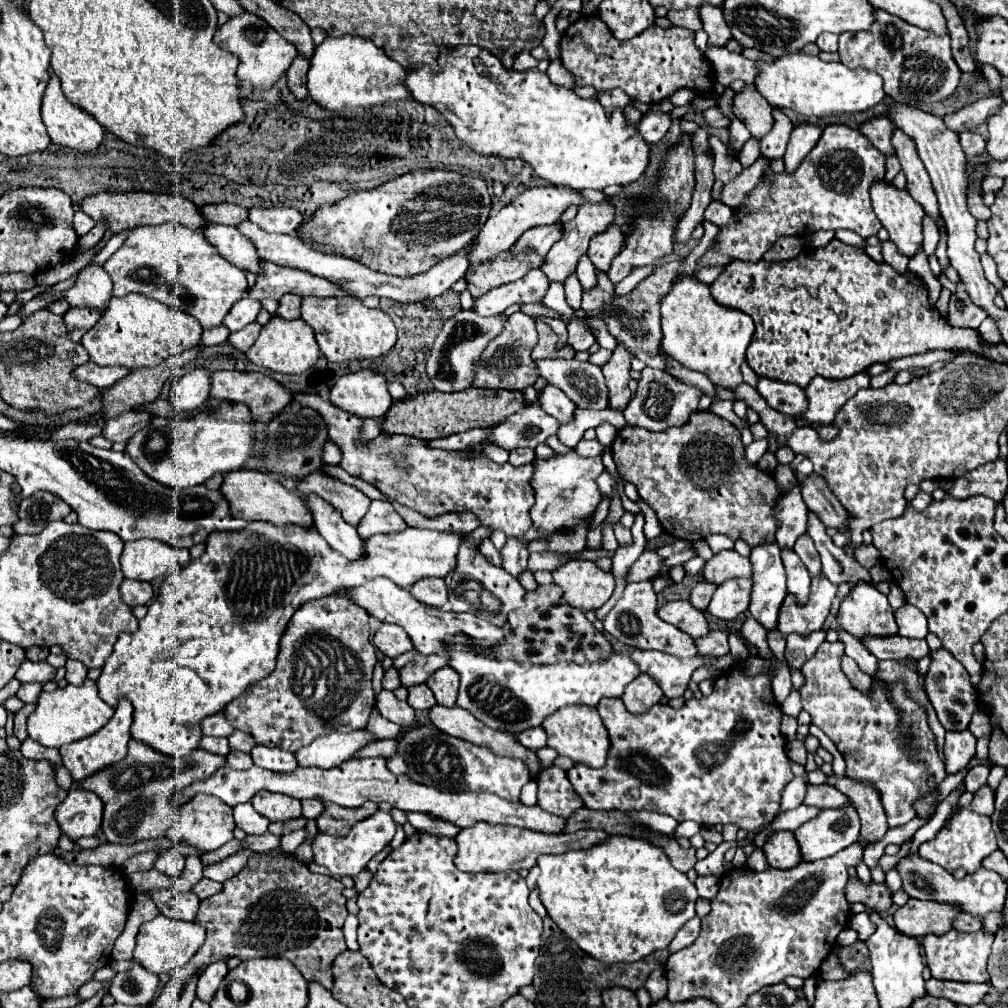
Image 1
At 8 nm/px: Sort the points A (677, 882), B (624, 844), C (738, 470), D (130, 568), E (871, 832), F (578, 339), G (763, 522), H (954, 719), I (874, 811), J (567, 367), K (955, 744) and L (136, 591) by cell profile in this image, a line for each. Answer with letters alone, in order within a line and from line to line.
A B
C G
D
E I
F
H
J
K
L

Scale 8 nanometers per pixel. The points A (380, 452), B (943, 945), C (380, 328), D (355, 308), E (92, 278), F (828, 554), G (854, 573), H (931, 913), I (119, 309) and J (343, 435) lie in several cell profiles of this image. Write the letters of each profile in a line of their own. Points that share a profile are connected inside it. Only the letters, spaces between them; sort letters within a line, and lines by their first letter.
A J
B
C D
E
F G
H
I

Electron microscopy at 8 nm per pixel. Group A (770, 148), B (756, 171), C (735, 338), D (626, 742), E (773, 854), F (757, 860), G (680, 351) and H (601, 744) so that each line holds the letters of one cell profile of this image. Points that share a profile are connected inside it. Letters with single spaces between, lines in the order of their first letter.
A
B
C G
D
E
F
H

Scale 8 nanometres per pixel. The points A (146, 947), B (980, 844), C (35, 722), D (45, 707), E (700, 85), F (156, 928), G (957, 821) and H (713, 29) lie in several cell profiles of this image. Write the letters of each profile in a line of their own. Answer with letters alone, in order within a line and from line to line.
A F
B G
C D
E
H

